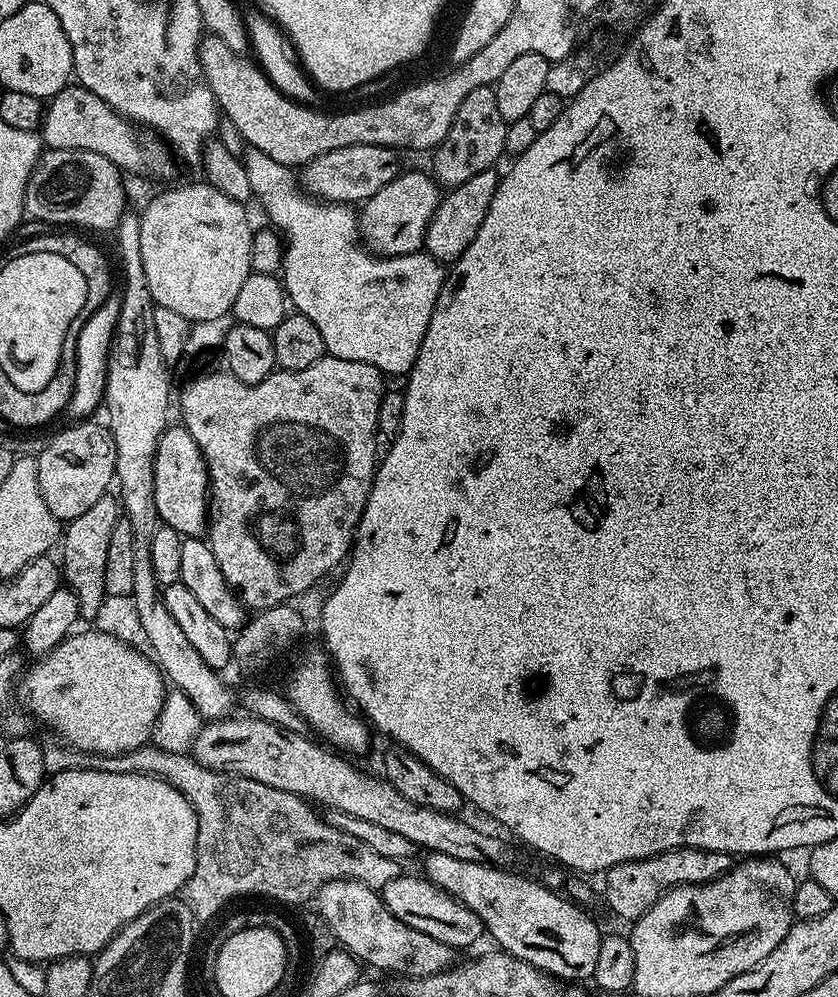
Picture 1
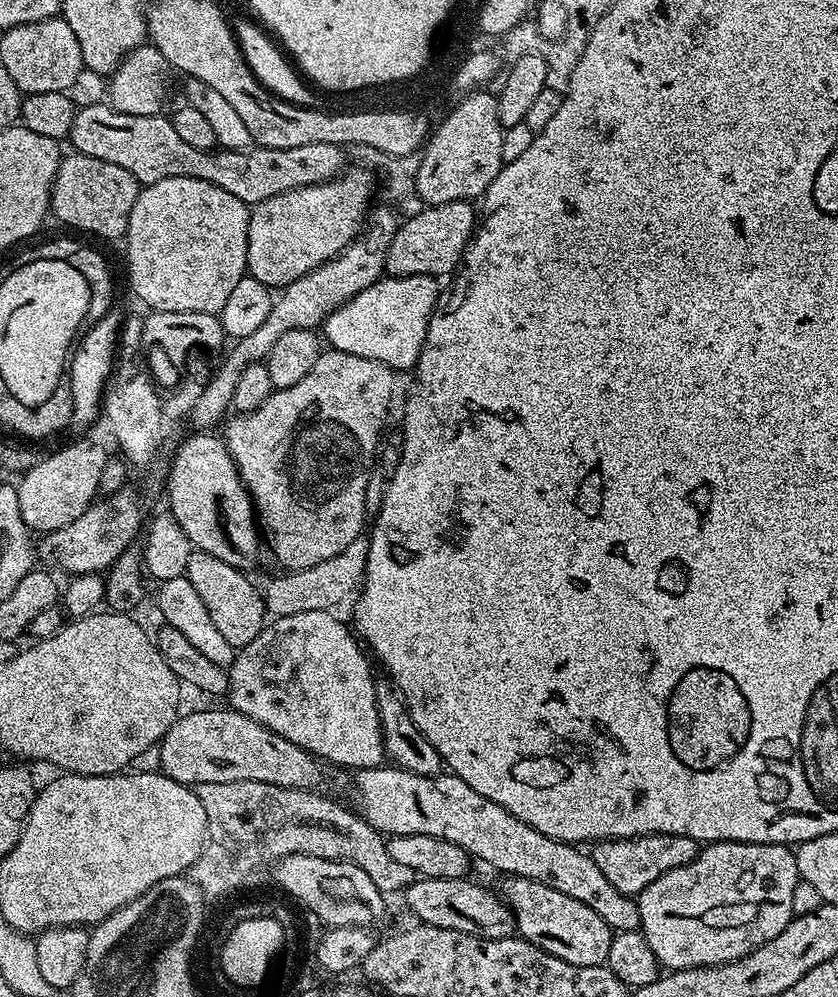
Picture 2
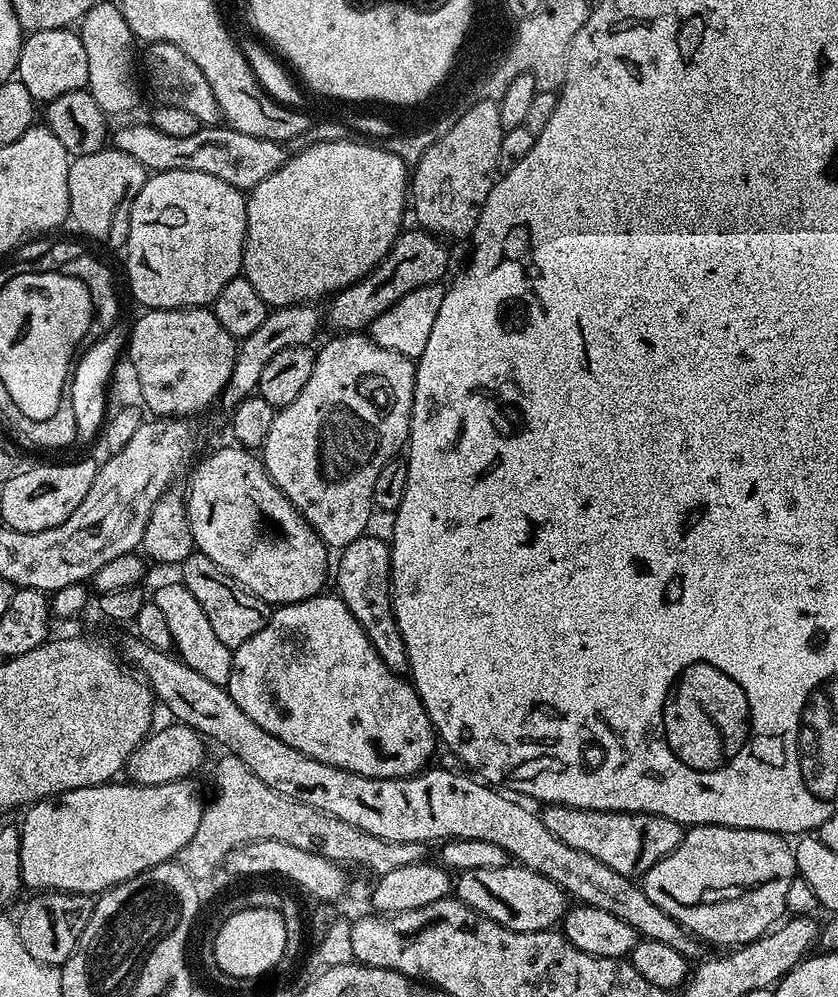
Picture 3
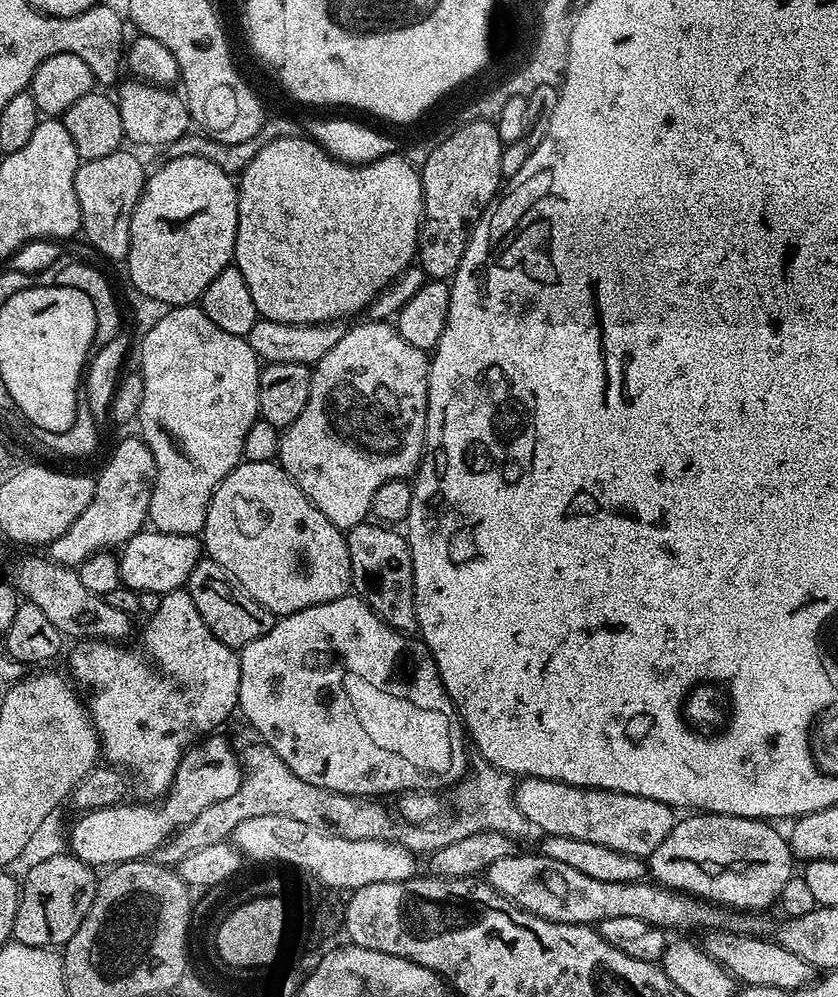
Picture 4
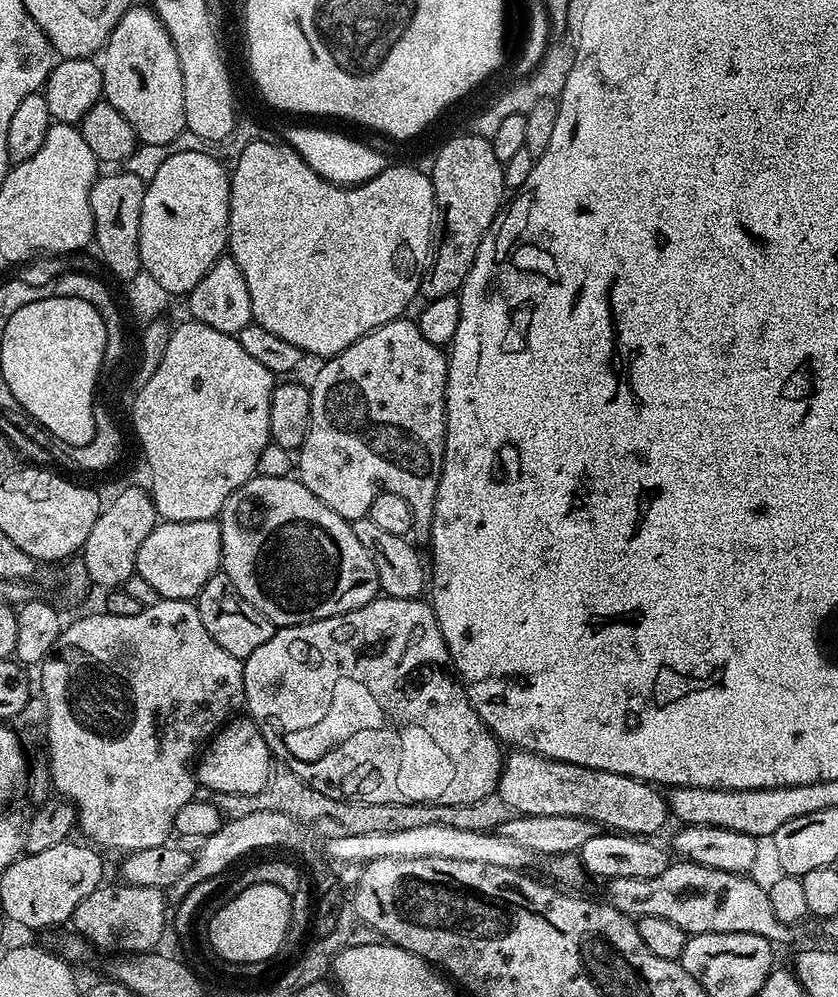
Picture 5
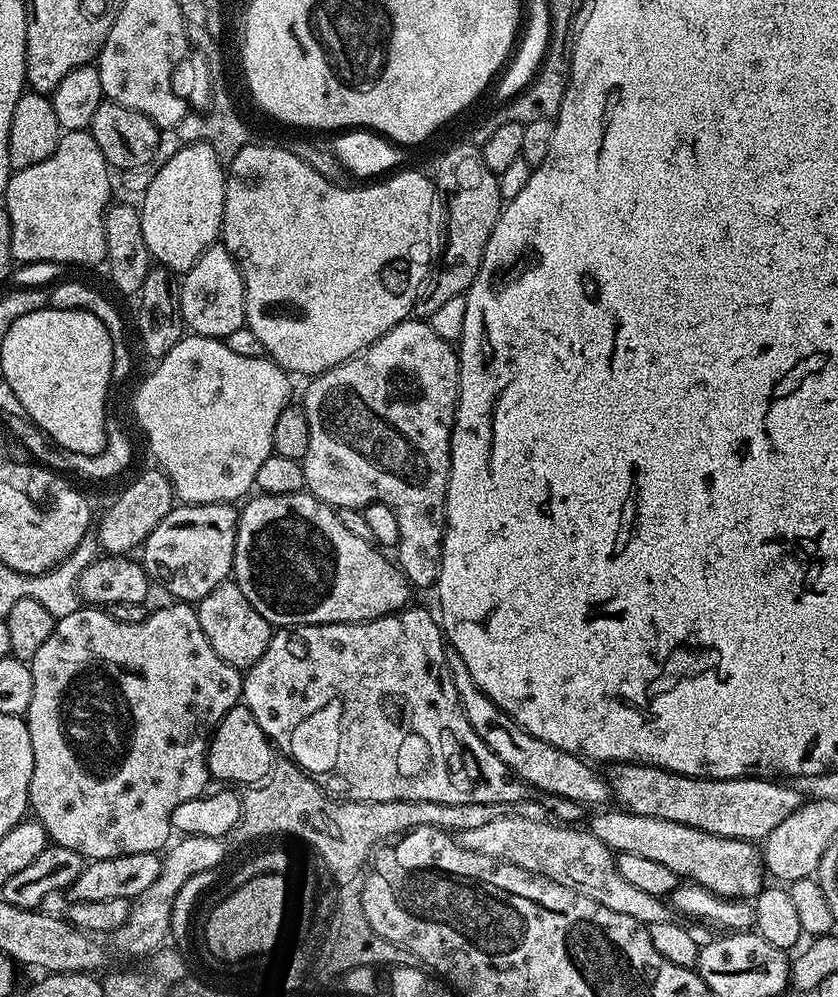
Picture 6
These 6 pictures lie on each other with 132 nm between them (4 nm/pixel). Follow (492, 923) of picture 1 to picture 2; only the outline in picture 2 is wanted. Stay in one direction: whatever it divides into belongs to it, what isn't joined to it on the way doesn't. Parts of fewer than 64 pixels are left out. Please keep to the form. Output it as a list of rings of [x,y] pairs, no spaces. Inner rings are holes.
[[[508,876],[498,887],[499,895],[502,897],[512,917],[516,920],[516,932],[523,939],[528,940],[534,946],[546,950],[546,954],[554,954],[554,958],[562,958],[562,962],[570,962],[570,966],[604,966],[607,965],[610,954],[610,942],[614,935],[614,929],[590,906],[578,902],[578,898],[570,898],[570,894],[561,894],[550,886],[542,886],[542,882],[534,882],[530,878],[521,876]]]

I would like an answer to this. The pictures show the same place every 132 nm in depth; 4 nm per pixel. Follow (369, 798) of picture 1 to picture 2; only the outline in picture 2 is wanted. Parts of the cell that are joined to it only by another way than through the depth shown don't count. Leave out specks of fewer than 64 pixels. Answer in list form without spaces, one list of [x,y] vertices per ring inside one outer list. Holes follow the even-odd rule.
[[[231,707],[208,708],[205,712],[188,712],[177,715],[170,730],[158,745],[158,768],[174,782],[195,786],[206,782],[246,782],[257,780],[270,786],[316,790],[324,780],[325,765],[311,752],[294,746],[274,730],[262,726],[254,718],[237,712]]]

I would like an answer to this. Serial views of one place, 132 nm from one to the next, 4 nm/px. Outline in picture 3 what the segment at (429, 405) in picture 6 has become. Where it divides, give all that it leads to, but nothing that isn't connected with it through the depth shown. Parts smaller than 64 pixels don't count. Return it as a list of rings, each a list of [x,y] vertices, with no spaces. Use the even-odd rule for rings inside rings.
[[[336,334],[333,336],[336,337],[324,349],[319,349],[316,352],[314,371],[311,372],[310,379],[306,381],[306,387],[303,388],[302,394],[298,394],[298,398],[294,402],[290,402],[290,406],[277,411],[274,426],[270,426],[270,434],[266,434],[262,459],[270,479],[282,490],[282,494],[286,494],[286,498],[290,498],[292,505],[303,514],[306,522],[324,539],[329,549],[343,550],[350,542],[354,542],[369,531],[368,524],[364,520],[370,519],[372,512],[374,513],[372,491],[374,482],[378,478],[378,470],[382,470],[382,466],[386,466],[386,462],[399,453],[396,452],[399,448],[401,451],[407,445],[408,431],[412,421],[412,395],[416,389],[416,366],[409,357],[375,344],[371,335]]]

